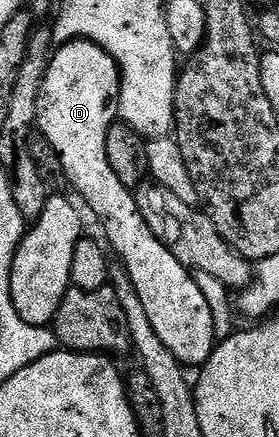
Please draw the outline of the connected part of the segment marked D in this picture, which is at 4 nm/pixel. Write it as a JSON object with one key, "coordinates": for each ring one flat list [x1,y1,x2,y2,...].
{"coordinates":[[74,39,70,43,57,46,54,54,48,60,48,68,46,69,46,77,42,81,42,89,40,90,40,100,38,101,38,113,36,114,36,127,38,131,44,134,44,139,50,146,56,150,56,155,60,158,60,167,64,170,66,178,72,182,72,187,78,194,84,198,84,203,100,218,100,223,104,226,104,235,108,238,107,246,110,248,111,254,121,259,123,270,127,271,130,281,134,285,134,289,138,293,138,301,142,301,142,309,146,309,146,317,150,317,150,325,154,325,154,333,158,333,158,341,162,341,162,345,166,345,166,349,170,349,170,353,174,353,174,357,185,368,195,369,203,368,208,362,216,349,218,336,216,334,216,326,214,325,214,313,210,313,210,304,206,301,206,297,202,294,202,289,198,289,196,277,193,272,182,265,182,261,178,261,178,257,174,257,174,253,170,253,170,249,166,249,166,245,162,245,162,241,158,241,158,237,154,237,154,233,150,233,150,225,146,225,146,221,142,217,142,213,136,204,136,197,133,188,122,185,122,181,118,181,118,176,114,174,114,169,110,169,110,161,106,161,106,133,111,129,113,123,118,119,118,100,120,97,120,68,116,66,115,61,110,57,110,53,106,53,96,43,92,43,88,39]]}

